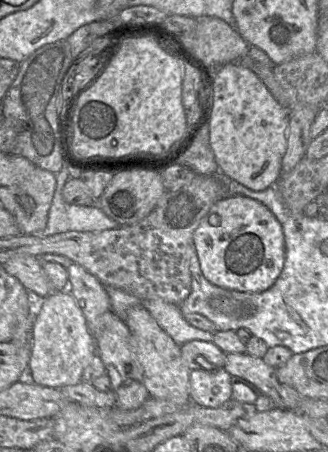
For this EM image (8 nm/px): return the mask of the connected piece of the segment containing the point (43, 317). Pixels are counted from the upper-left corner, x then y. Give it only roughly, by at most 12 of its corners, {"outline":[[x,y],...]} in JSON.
{"outline":[[68,289],[34,309],[28,374],[60,389],[96,354]]}

